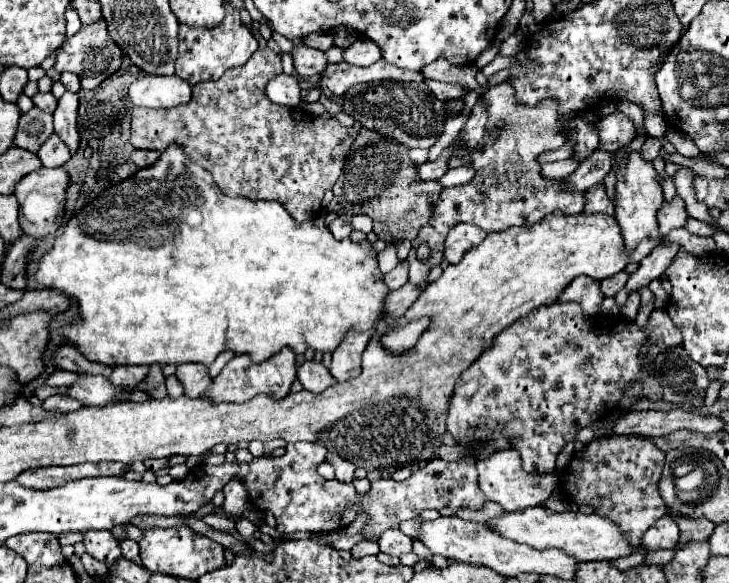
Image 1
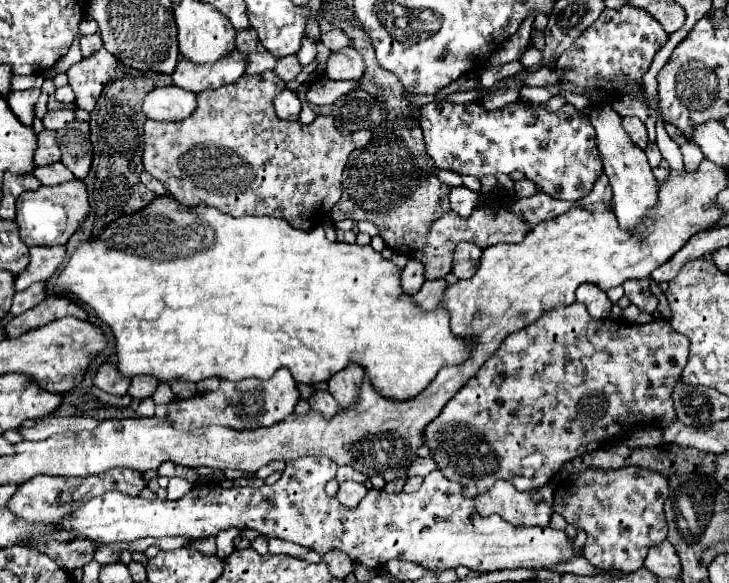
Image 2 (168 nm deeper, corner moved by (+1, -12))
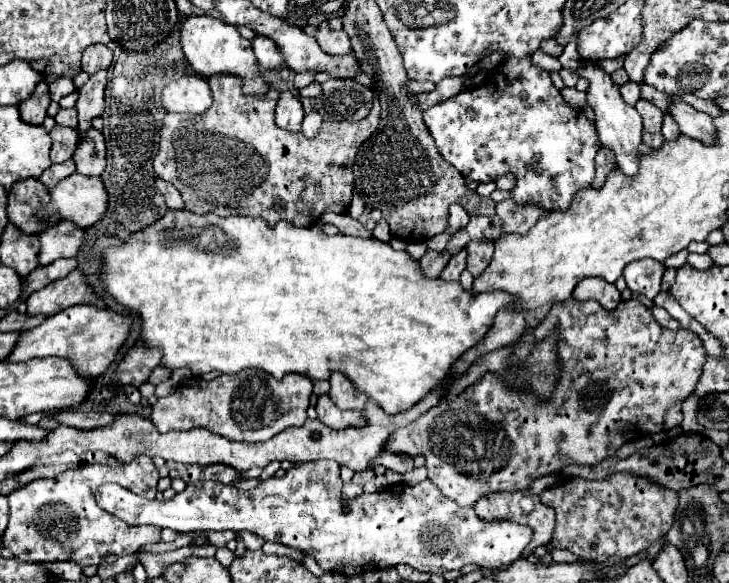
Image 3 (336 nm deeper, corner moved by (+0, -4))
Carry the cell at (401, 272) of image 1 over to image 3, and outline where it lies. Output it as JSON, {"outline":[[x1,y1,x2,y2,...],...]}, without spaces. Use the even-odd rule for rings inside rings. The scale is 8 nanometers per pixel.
{"outline":[[427,250,423,258,419,258,419,266,425,274,425,278,437,278,439,272,445,268,445,264,449,262,451,254,449,252,433,252,433,250]]}

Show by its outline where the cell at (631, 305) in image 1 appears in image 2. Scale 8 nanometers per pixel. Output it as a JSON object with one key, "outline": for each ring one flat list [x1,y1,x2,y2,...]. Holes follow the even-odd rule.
{"outline":[[630,304,626,310,624,310,624,318,632,324,642,324,642,322,650,322,652,320,652,314,636,308,634,304]]}

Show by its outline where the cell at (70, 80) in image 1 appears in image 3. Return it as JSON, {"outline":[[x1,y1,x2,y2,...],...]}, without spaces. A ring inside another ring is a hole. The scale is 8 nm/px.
{"outline":[[59,78,49,84,49,94,51,94,53,102,59,102,63,96,67,96,71,92,75,92,75,84,69,78]]}

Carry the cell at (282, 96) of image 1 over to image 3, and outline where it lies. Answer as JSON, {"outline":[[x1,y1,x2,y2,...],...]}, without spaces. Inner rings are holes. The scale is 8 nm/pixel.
{"outline":[[289,90,281,92,279,102,277,102,277,126,291,130,291,132,299,132,301,122,303,122,301,100]]}

